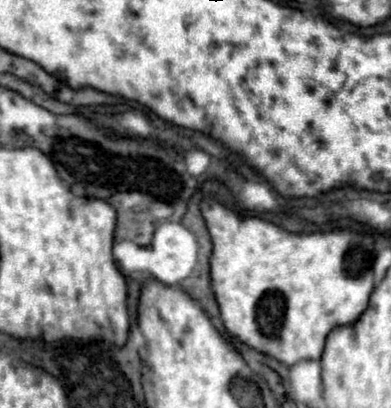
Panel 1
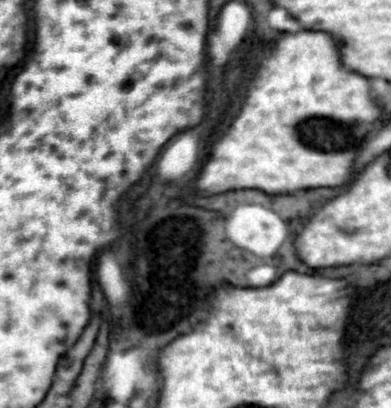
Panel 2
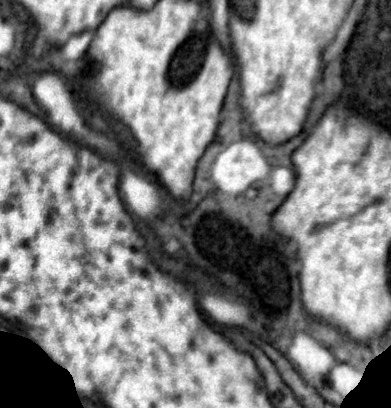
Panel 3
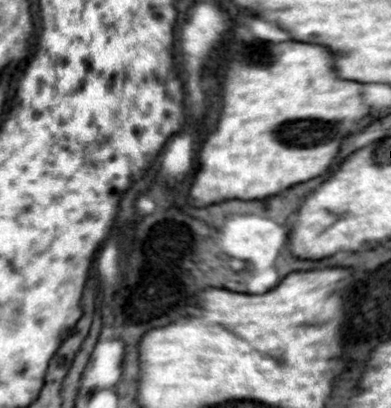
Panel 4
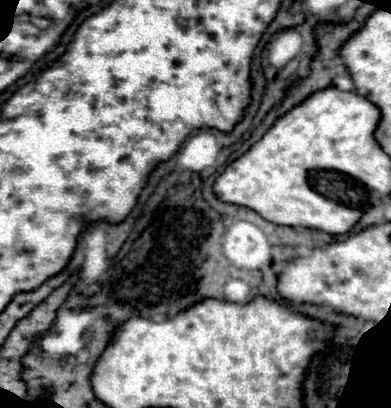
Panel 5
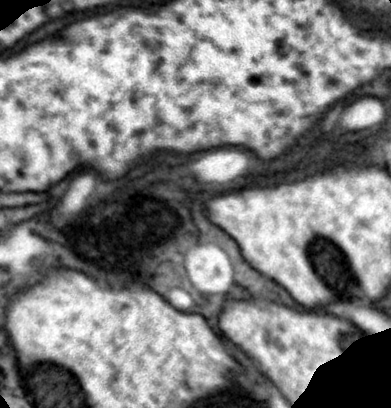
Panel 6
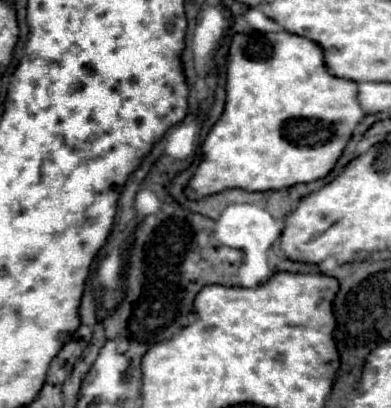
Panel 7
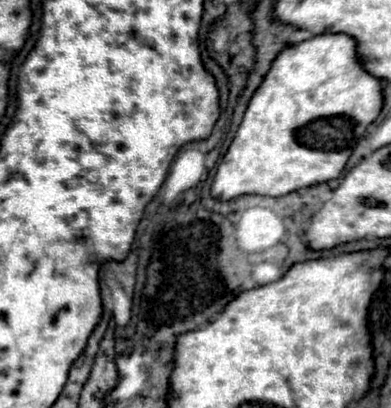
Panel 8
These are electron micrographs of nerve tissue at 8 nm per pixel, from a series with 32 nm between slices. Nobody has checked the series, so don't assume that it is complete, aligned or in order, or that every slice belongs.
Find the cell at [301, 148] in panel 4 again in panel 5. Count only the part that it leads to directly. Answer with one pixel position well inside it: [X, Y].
[316, 165]

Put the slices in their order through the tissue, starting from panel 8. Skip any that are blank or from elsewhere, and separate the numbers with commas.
8, 5, 6, 2, 3, 4, 7, 1

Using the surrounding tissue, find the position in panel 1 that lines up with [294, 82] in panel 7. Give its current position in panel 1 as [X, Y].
[321, 300]

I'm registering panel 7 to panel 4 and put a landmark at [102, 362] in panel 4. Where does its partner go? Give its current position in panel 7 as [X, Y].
[106, 374]

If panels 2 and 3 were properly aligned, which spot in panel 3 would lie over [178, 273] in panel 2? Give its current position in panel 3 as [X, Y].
[247, 247]

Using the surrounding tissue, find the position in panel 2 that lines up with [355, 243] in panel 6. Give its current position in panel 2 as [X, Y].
[326, 100]

